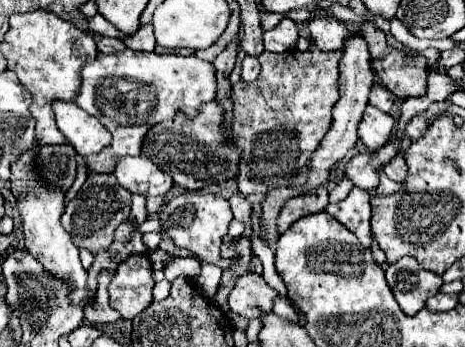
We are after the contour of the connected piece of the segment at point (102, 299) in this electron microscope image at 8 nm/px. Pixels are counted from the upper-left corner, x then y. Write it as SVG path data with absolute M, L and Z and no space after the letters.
M101 270L101 276L97 276L97 291L91 304L84 307L84 320L94 326L115 324L121 320L121 314L109 306L109 294L107 286L111 282L113 274L109 270Z

